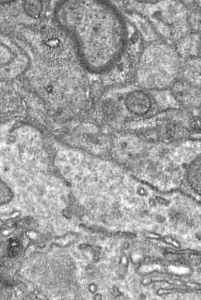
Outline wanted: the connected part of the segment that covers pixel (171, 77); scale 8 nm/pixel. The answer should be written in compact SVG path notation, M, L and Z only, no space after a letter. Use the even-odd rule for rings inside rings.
M159 39L144 45L132 80L147 90L170 88L180 79L182 63L174 44Z

